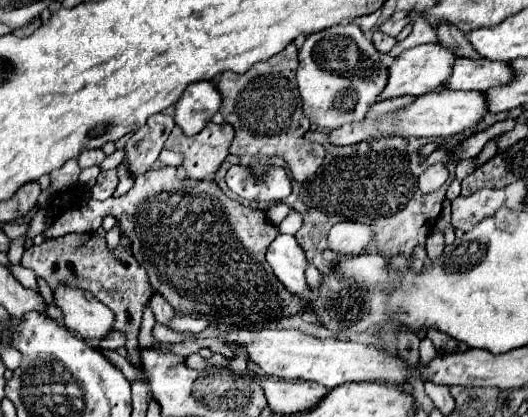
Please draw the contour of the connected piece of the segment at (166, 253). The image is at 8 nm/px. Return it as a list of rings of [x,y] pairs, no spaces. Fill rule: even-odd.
[[[173,166],[149,170],[135,178],[133,188],[125,196],[113,196],[103,202],[91,198],[83,202],[81,208],[65,212],[53,226],[45,230],[45,240],[71,232],[95,232],[101,224],[101,212],[119,220],[121,232],[131,240],[133,256],[147,270],[149,284],[159,294],[165,294],[167,302],[181,314],[205,314],[211,320],[225,324],[263,328],[279,318],[291,318],[307,312],[307,304],[279,284],[279,278],[271,272],[271,266],[265,260],[267,246],[271,240],[275,240],[279,228],[267,220],[263,210],[255,210],[227,198],[215,182],[203,180],[195,182],[195,186],[185,186],[183,180],[177,178],[177,170]]]

